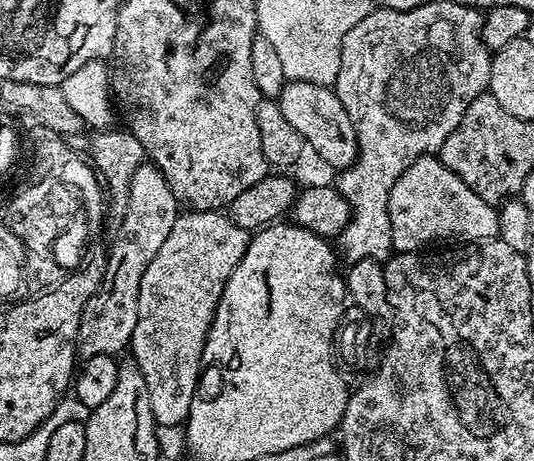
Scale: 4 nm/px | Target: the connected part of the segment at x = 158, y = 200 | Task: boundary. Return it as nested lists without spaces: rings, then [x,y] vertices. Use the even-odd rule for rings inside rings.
[[[145,163],[136,171],[131,179],[131,190],[128,191],[127,213],[124,215],[125,229],[123,229],[122,240],[118,242],[115,250],[114,261],[106,265],[120,265],[122,273],[138,273],[140,269],[148,269],[148,263],[156,259],[156,251],[160,251],[160,246],[164,244],[164,239],[168,239],[168,234],[172,232],[172,223],[180,216],[180,206],[176,195],[172,195],[172,187],[164,179],[164,175],[153,163]]]

